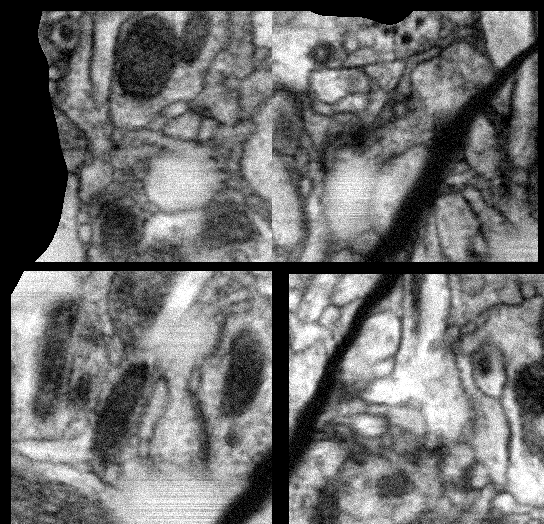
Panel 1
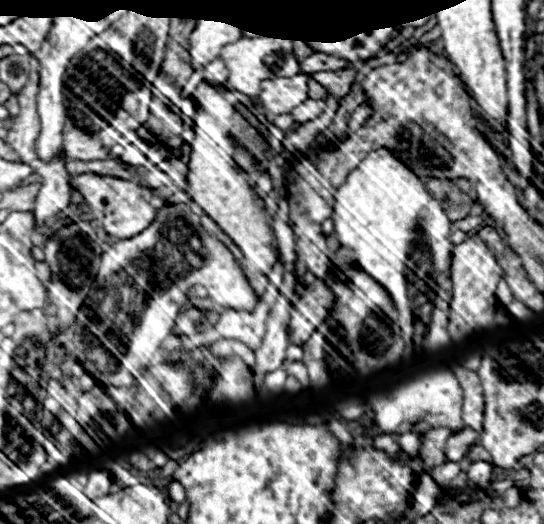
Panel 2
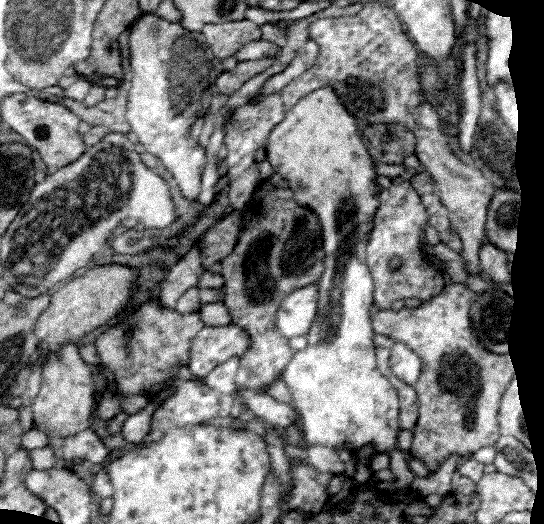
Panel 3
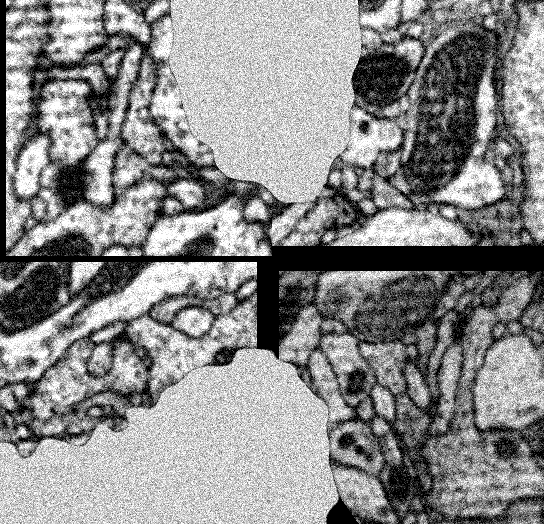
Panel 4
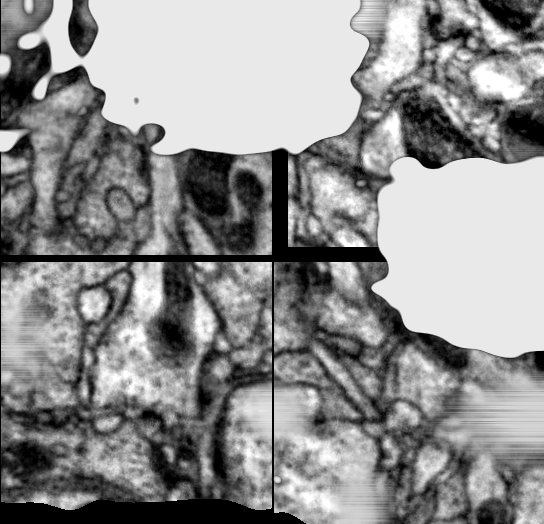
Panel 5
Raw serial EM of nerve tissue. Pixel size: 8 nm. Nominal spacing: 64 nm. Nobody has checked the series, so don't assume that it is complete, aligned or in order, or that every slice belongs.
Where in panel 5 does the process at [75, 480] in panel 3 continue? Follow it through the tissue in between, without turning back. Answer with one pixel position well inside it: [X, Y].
[433, 457]

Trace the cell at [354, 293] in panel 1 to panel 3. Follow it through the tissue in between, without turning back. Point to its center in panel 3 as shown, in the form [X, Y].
[220, 242]

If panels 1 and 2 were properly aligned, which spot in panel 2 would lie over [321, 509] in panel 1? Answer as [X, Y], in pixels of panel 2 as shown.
[317, 504]

